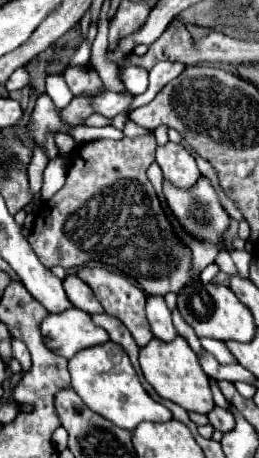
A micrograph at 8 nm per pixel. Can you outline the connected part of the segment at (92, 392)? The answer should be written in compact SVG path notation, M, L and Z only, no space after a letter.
M110 340L102 346L94 346L78 352L72 360L68 360L68 372L72 376L72 386L76 394L84 400L84 404L124 430L132 432L140 422L146 422L146 420L152 420L152 422L172 420L172 412L166 406L154 402L146 394L122 346Z

